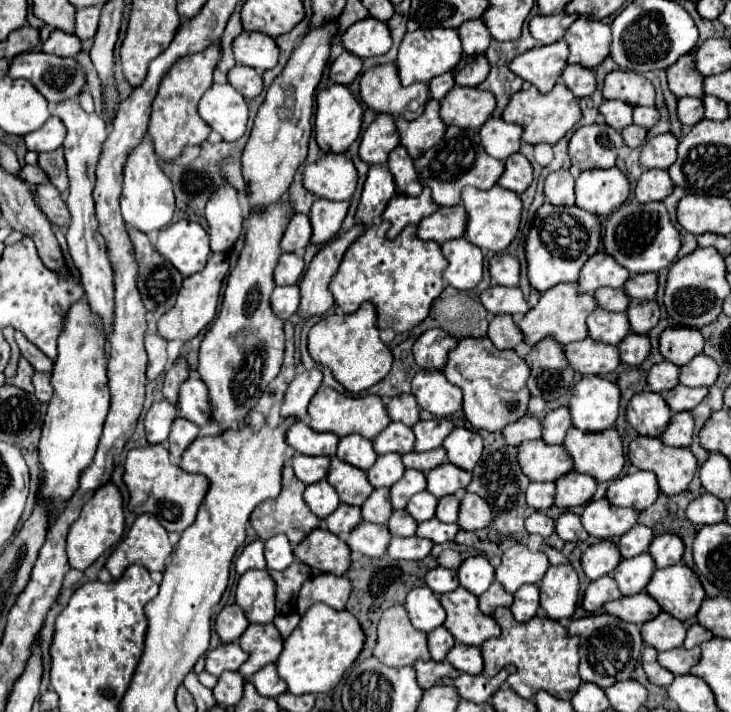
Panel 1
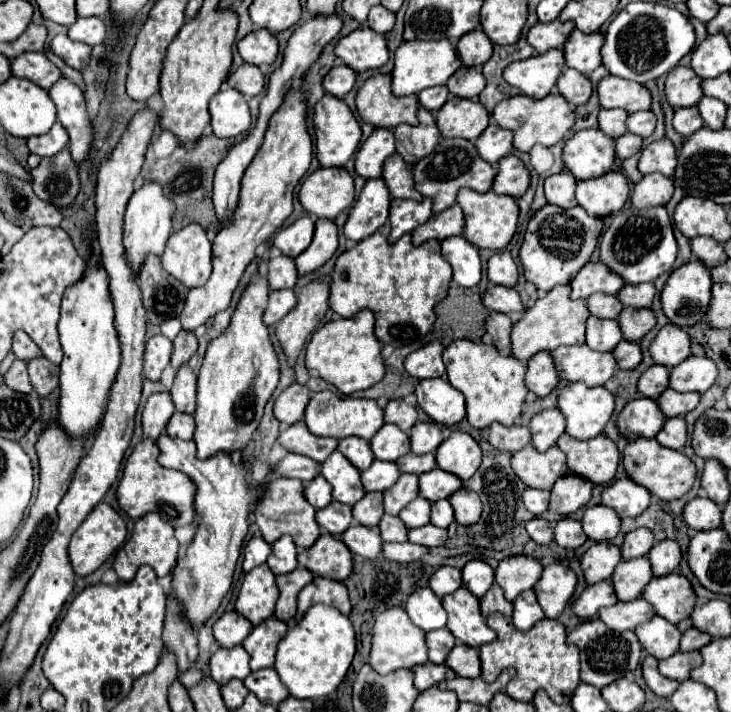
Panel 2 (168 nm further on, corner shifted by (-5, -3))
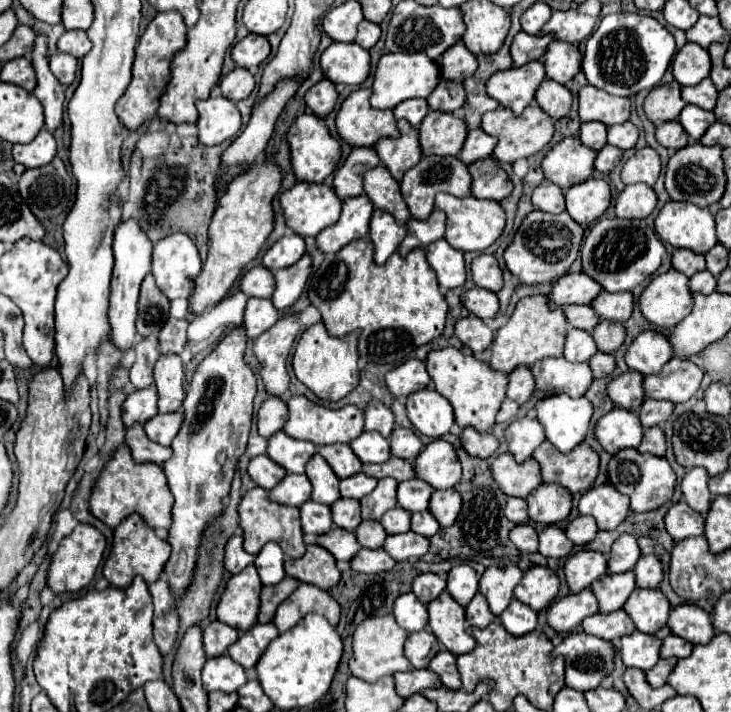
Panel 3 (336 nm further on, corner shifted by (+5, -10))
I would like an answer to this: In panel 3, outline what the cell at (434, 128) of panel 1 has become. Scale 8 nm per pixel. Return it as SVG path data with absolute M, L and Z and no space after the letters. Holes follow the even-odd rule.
M398 120L398 138L382 138L376 142L376 152L380 162L390 170L396 180L402 180L404 172L422 158L418 130L410 126L406 120Z

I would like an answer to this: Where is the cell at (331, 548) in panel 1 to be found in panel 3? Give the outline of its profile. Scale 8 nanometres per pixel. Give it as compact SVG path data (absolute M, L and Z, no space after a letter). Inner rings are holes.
M318 544L306 546L306 554L302 558L286 558L284 568L288 576L306 584L314 584L320 590L330 590L340 582L340 570L336 568L334 556Z

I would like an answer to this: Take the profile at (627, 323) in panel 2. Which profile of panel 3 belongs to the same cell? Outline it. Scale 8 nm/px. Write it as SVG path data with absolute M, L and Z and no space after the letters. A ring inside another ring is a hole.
M602 320L594 328L594 340L600 352L614 354L626 340L626 326L622 322L606 322Z

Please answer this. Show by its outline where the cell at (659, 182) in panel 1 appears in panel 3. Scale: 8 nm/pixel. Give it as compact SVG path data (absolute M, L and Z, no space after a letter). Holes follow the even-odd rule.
M646 184L626 186L614 204L614 212L618 218L648 218L656 208L656 192Z

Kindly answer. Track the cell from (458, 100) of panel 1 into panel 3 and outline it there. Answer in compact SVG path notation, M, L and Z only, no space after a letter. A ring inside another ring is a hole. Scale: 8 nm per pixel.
M428 112L420 124L420 146L424 154L458 156L466 142L468 126L450 112Z

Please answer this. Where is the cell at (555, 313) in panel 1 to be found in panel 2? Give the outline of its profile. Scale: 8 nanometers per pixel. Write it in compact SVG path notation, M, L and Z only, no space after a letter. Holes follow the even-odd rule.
M570 285L554 287L530 309L526 309L522 319L512 327L512 355L526 363L538 351L554 351L560 345L582 345L586 319L588 307L582 299L570 299Z

